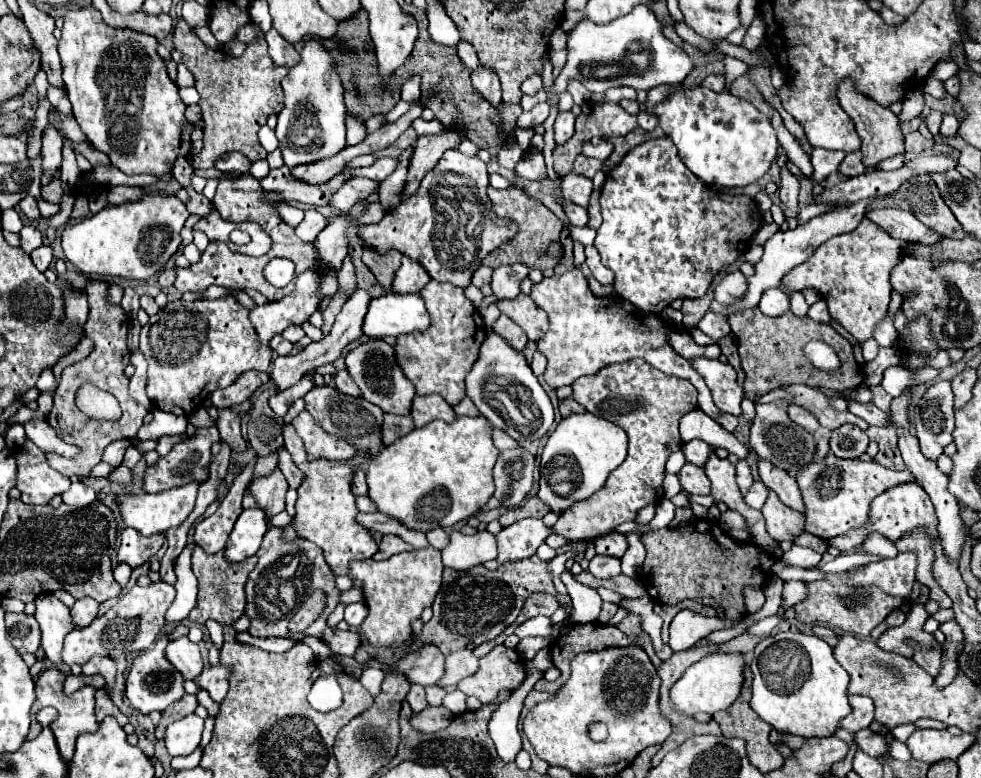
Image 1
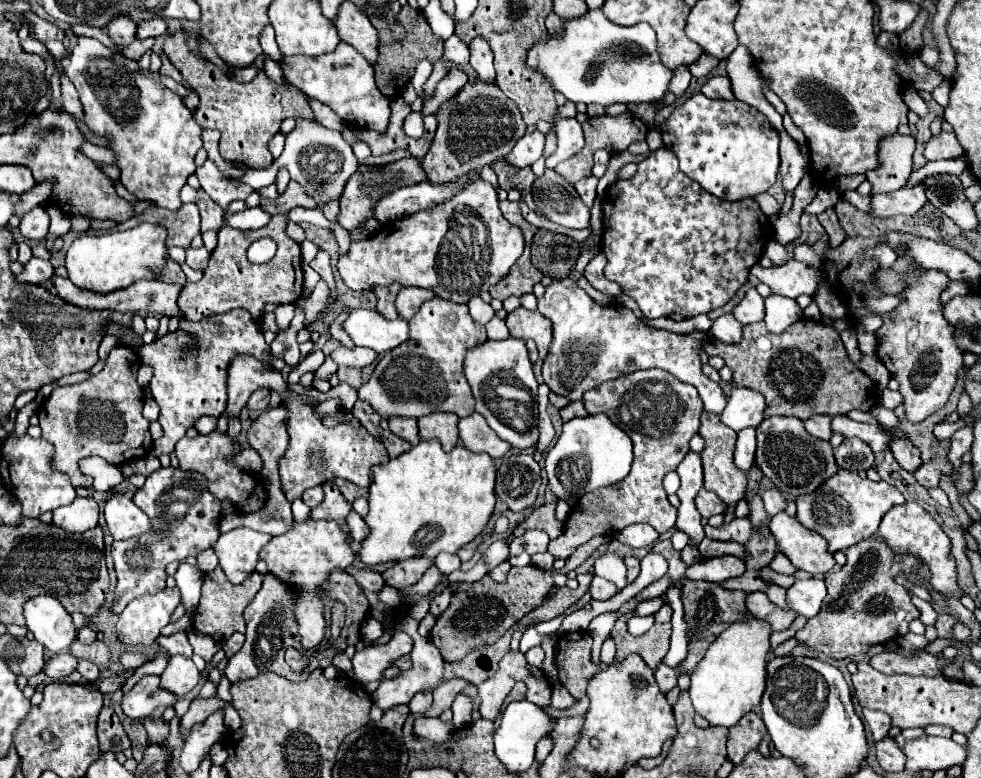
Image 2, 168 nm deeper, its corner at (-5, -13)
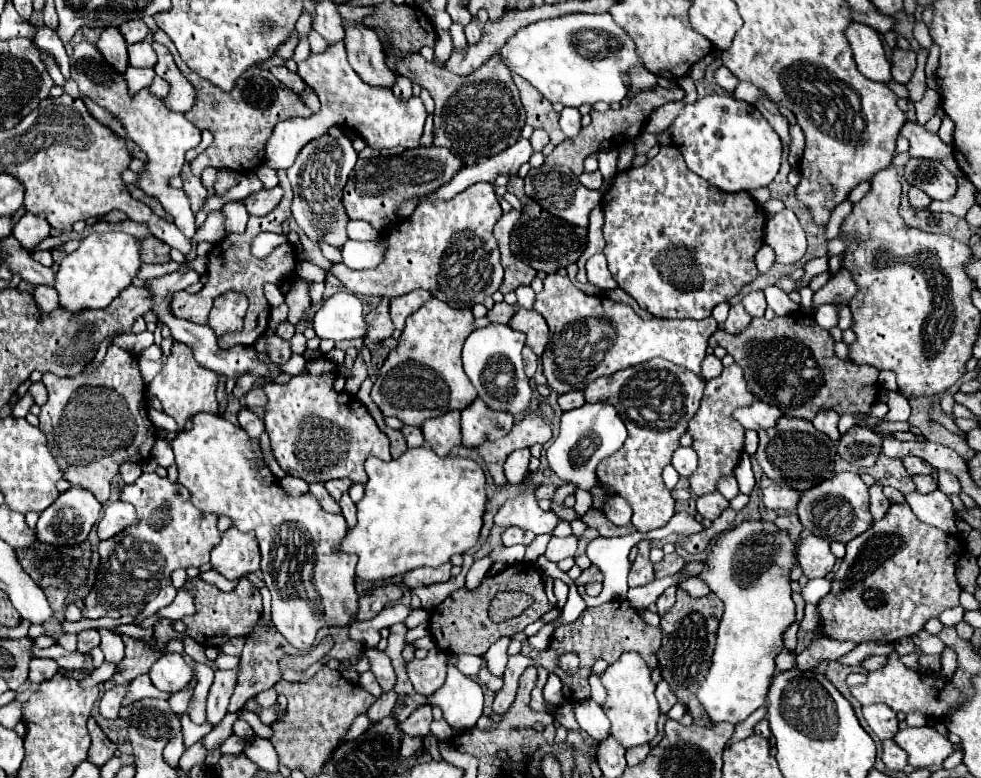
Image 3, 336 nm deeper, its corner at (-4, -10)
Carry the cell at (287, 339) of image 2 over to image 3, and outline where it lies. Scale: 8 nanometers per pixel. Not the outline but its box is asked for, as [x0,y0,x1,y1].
[266,335,292,365]

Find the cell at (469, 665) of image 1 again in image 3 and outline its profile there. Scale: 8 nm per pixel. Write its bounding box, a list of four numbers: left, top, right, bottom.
[400,705,432,737]

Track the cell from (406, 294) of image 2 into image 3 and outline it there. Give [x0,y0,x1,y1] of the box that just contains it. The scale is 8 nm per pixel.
[390,289,432,331]

